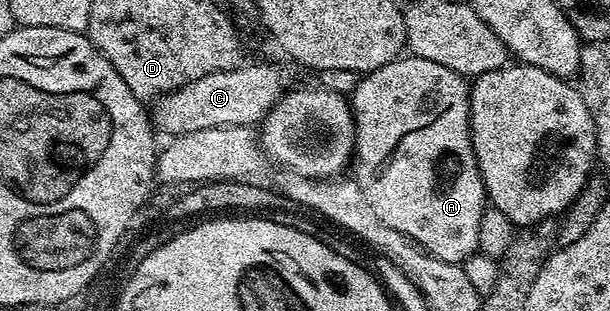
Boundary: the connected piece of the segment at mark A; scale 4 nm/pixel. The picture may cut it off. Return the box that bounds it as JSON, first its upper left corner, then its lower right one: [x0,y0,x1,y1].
[350,53,486,264]

